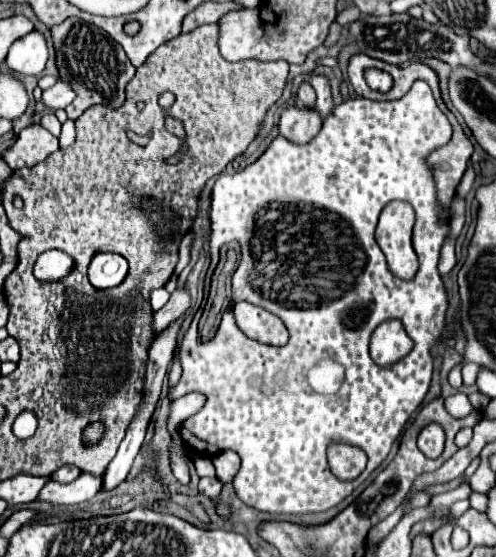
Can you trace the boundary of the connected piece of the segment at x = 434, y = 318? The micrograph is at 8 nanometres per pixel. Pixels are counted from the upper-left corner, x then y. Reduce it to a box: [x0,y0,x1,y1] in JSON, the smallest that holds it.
[170,81,452,513]

